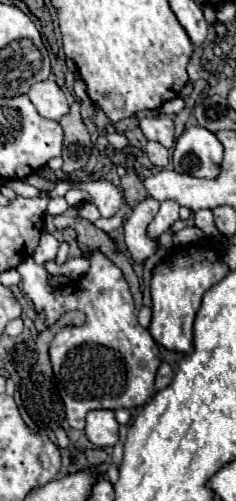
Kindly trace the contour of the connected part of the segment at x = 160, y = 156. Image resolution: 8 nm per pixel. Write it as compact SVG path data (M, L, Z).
M147 142L145 148L149 160L157 166L157 168L165 168L169 164L169 150L165 146L161 146L159 142Z

